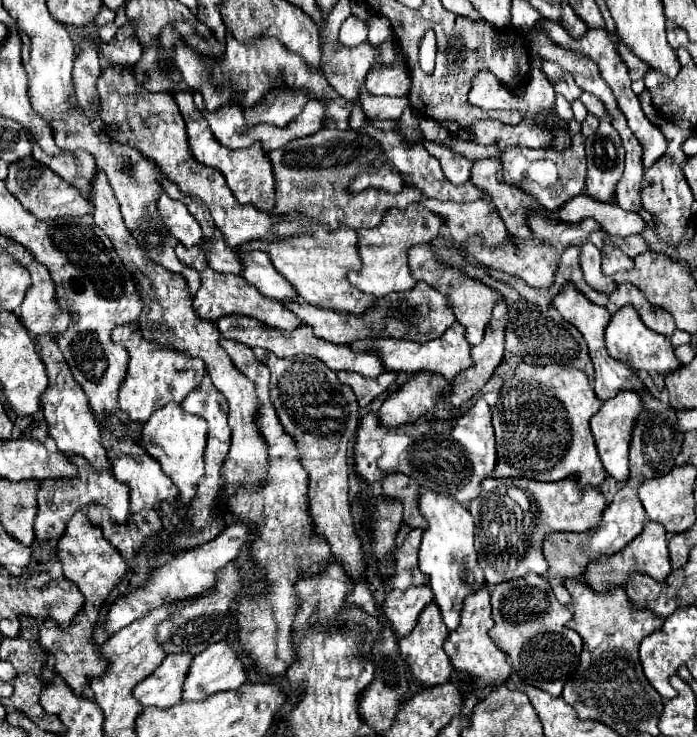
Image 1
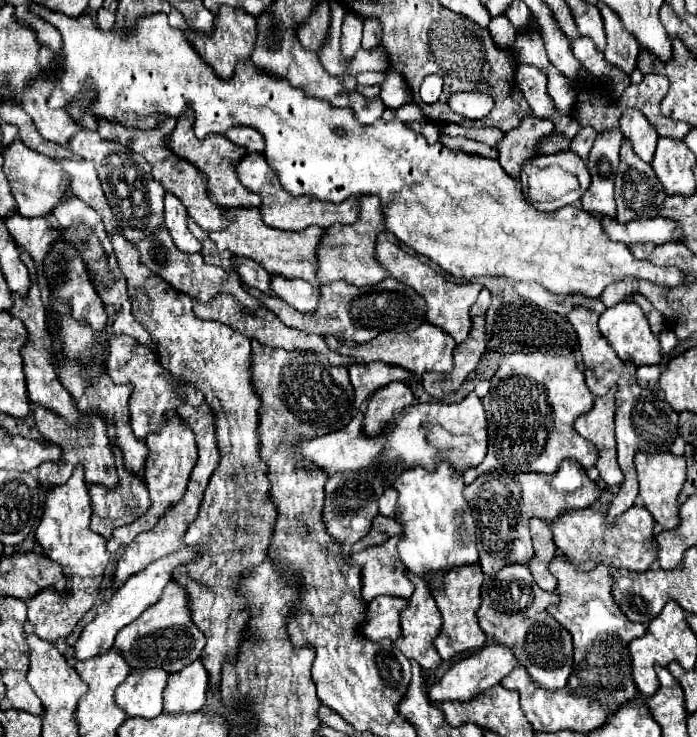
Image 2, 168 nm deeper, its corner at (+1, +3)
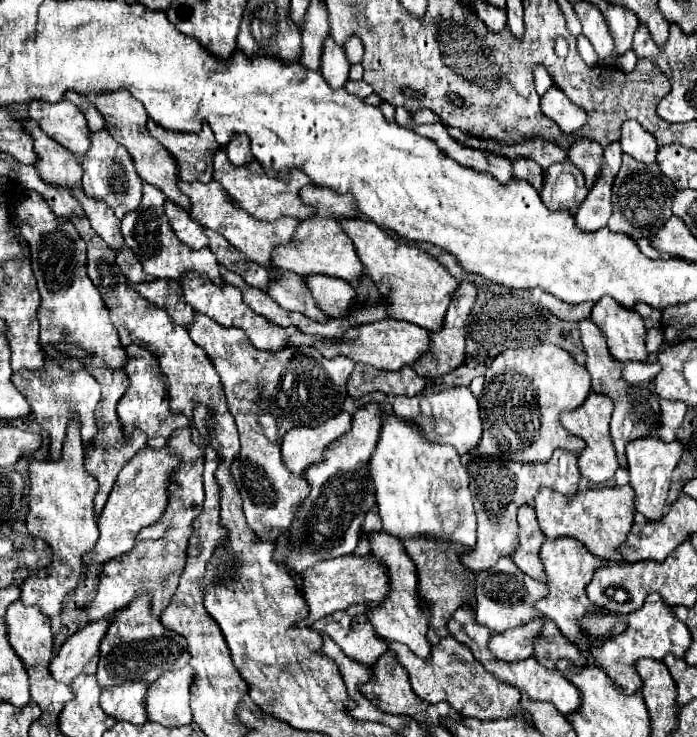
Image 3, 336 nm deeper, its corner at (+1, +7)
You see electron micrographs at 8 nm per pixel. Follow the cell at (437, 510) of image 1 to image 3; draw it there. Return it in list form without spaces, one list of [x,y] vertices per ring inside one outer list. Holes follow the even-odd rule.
[[[384,408],[380,418],[380,438],[368,462],[368,474],[376,488],[376,502],[386,532],[398,540],[426,534],[472,548],[476,540],[476,514],[468,488],[470,478],[456,448],[430,442],[418,424],[392,416]]]

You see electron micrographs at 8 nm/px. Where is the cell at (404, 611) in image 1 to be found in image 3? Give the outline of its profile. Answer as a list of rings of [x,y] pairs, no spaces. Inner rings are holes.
[[[354,604],[348,610],[324,616],[310,628],[320,636],[330,636],[340,646],[340,650],[346,652],[348,658],[364,666],[372,666],[374,660],[386,652],[386,642],[378,638],[366,620],[368,606],[370,604]]]

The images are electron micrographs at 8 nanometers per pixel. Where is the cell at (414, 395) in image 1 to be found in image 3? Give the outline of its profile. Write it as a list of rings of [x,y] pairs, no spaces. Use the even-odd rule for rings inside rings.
[[[370,402],[356,410],[352,416],[352,428],[338,440],[324,448],[324,460],[306,468],[302,478],[310,486],[310,494],[298,504],[296,518],[290,524],[290,532],[280,534],[274,542],[274,562],[288,572],[304,572],[320,560],[352,554],[358,540],[366,512],[374,506],[374,484],[366,476],[366,460],[374,452],[378,440],[380,406]]]

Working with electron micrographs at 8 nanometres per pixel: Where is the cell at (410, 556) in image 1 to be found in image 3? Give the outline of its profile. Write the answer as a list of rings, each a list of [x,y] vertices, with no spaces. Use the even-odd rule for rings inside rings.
[[[348,554],[334,560],[324,560],[318,562],[318,566],[308,568],[300,576],[302,576],[302,596],[308,604],[308,618],[296,622],[298,628],[312,626],[318,618],[336,610],[346,610],[352,604],[360,602],[368,604],[386,598],[386,570],[370,554],[368,556]]]

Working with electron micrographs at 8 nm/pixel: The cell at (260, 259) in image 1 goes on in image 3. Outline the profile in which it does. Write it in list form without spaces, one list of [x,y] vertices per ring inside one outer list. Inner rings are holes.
[[[312,274],[306,278],[306,286],[310,288],[314,300],[326,314],[340,318],[352,312],[356,290],[350,286],[350,282],[332,276]]]

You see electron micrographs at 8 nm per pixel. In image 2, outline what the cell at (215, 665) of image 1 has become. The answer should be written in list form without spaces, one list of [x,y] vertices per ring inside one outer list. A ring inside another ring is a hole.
[[[202,658],[174,672],[164,692],[166,712],[198,712],[208,696],[208,672]]]

